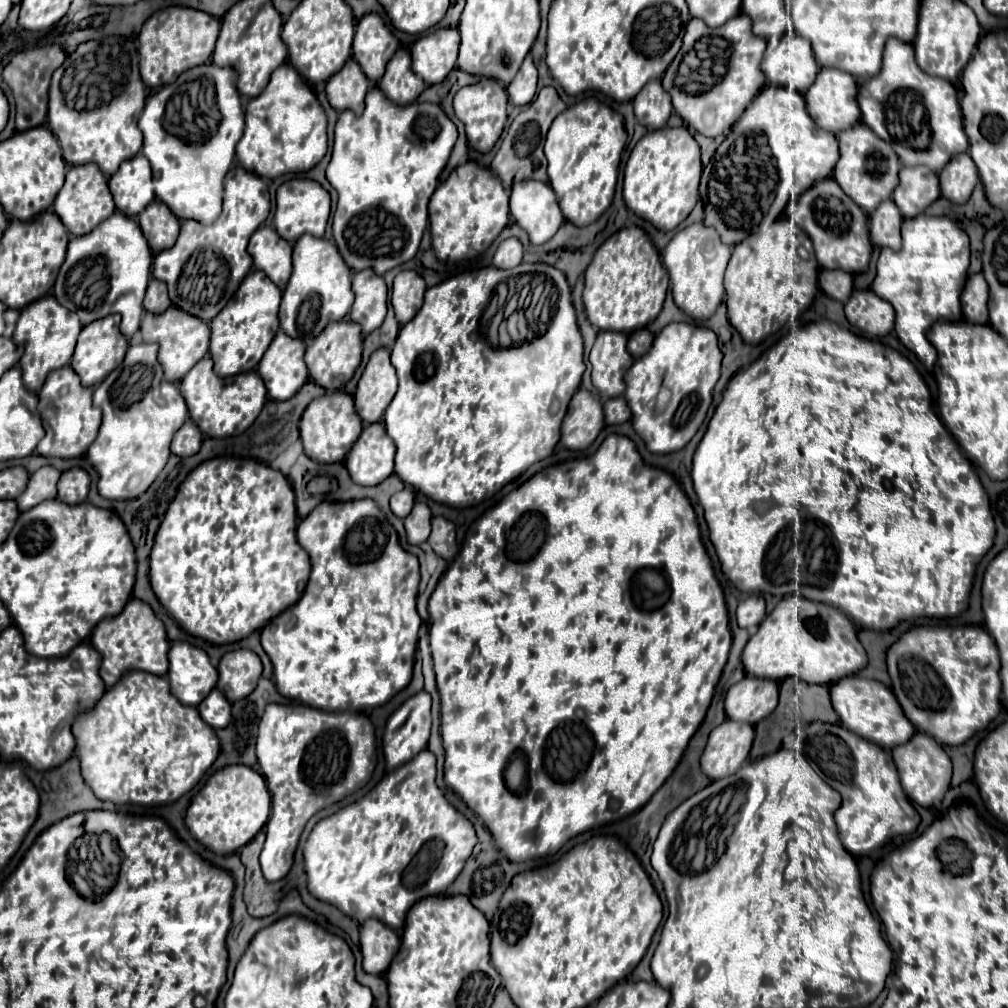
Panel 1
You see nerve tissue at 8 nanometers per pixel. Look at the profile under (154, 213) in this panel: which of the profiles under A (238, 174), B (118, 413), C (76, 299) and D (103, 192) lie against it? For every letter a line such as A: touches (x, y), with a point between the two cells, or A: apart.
A: touches (172, 244)
B: apart
C: touches (144, 236)
D: apart

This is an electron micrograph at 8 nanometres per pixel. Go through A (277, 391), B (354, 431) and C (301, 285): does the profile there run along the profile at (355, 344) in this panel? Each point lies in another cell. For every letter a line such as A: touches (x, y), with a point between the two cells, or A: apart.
A: touches (304, 361)
B: touches (334, 391)
C: touches (325, 329)

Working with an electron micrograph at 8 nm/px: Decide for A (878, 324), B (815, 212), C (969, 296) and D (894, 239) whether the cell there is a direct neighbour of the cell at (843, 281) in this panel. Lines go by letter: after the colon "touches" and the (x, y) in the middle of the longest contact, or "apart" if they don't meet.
A: touches (850, 296)
B: touches (837, 269)
C: apart
D: apart

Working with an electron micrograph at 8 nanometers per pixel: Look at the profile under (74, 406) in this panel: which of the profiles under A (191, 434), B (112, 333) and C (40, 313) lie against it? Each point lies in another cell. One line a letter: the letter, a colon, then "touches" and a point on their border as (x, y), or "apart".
A: apart
B: touches (79, 377)
C: touches (51, 373)

